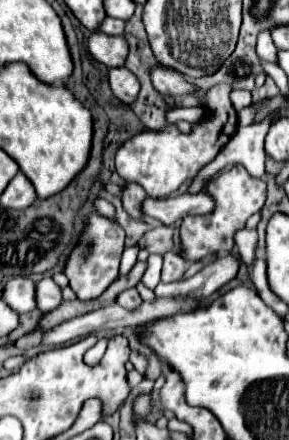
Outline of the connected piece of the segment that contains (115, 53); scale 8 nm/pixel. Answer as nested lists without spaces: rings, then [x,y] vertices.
[[[93,32],[89,36],[89,52],[97,62],[105,64],[107,68],[117,68],[125,62],[127,42],[123,36],[107,36],[101,32]]]

